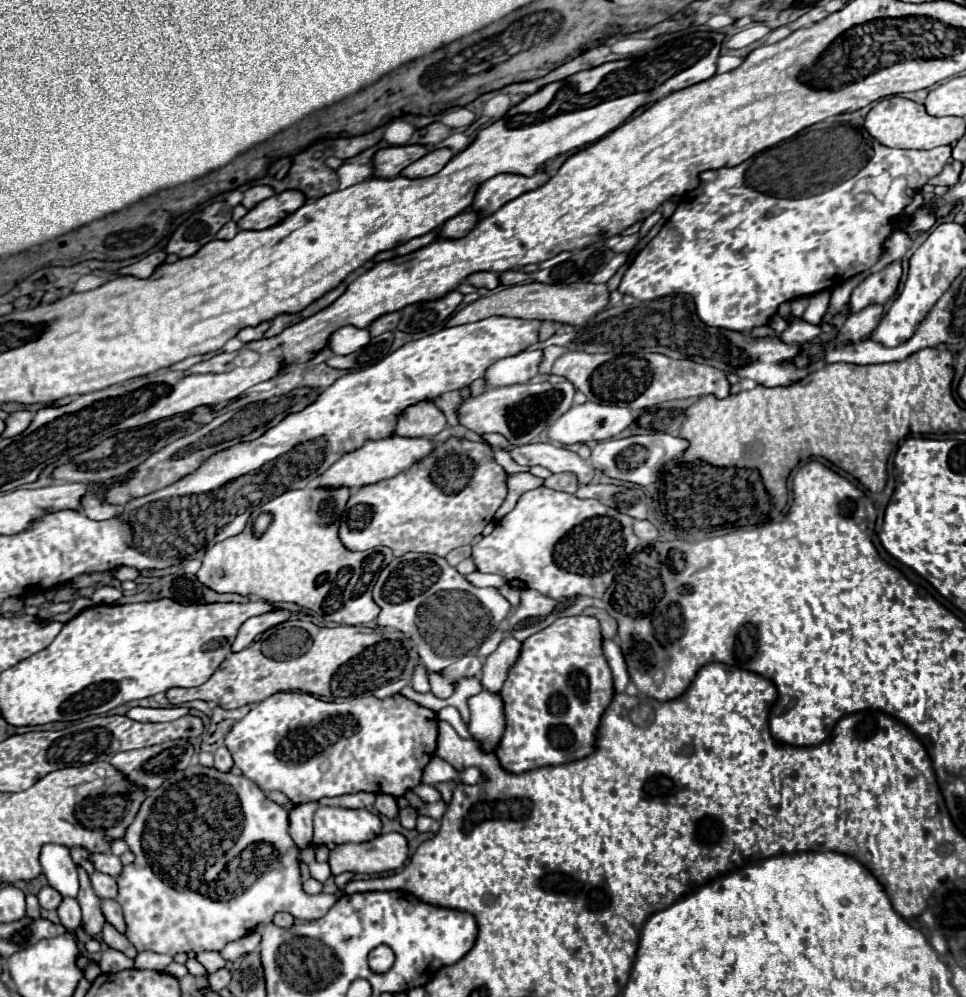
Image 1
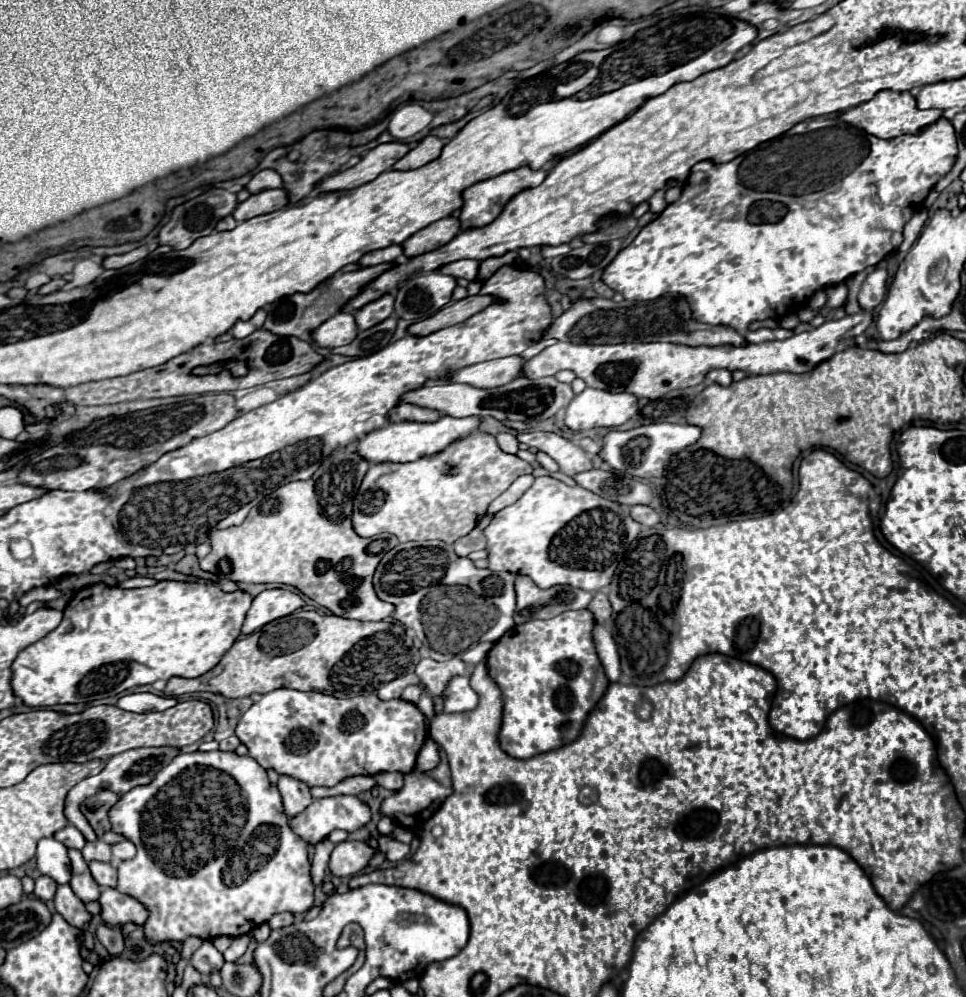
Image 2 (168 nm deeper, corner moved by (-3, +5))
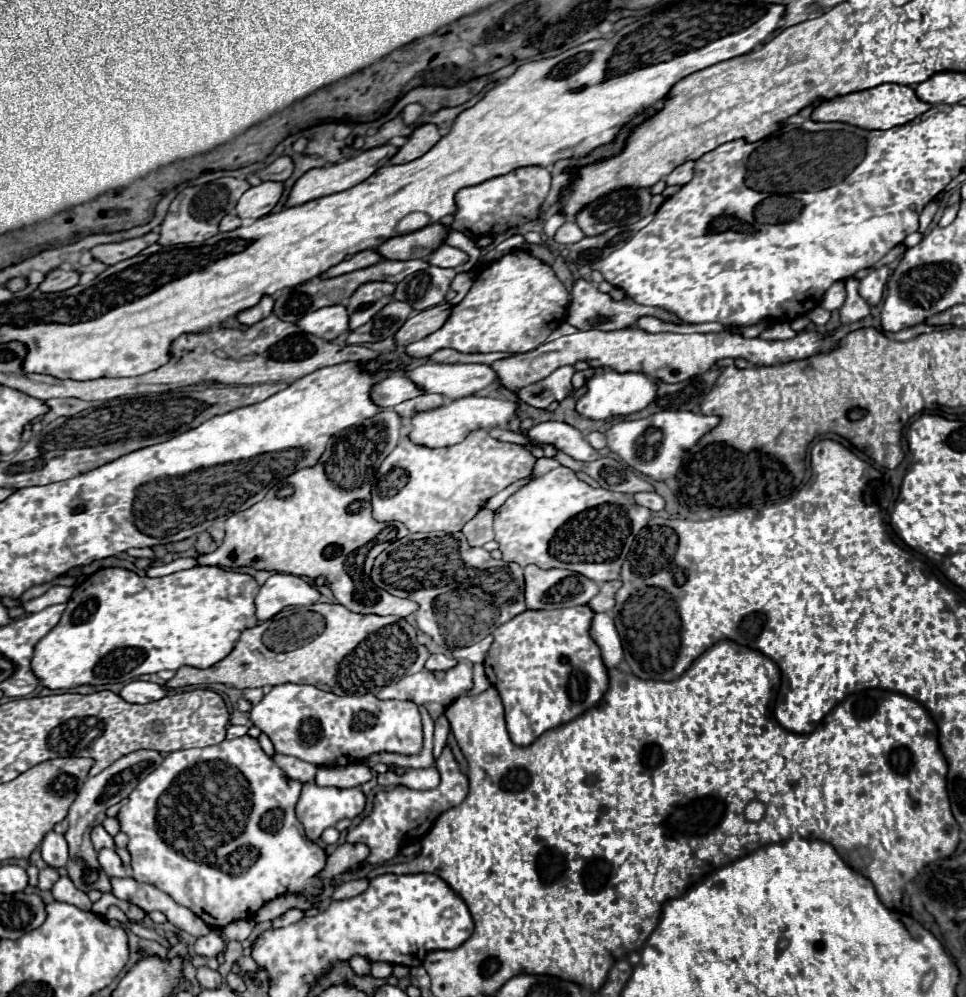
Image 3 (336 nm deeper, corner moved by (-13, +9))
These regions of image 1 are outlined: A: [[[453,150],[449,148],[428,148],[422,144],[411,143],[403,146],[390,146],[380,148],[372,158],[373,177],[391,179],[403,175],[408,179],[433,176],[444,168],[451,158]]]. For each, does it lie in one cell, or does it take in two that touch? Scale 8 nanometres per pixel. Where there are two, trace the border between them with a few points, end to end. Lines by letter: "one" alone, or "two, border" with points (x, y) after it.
A: two, border (430, 148), (421, 157), (409, 163), (400, 174)

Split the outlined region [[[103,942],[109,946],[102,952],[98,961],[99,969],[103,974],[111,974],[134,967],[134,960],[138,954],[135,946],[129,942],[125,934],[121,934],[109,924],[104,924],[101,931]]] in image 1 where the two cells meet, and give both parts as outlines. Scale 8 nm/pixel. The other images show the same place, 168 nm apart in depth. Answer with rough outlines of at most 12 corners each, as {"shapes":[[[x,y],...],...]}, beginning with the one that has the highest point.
{"shapes":[[[109,924],[101,931],[103,942],[135,959],[138,952],[125,934]],[[113,947],[102,953],[98,966],[103,974],[134,967],[134,960]]]}

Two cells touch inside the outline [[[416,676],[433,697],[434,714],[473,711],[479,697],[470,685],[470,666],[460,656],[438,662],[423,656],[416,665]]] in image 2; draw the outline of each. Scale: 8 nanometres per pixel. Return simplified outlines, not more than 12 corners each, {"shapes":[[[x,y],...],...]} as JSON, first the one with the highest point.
{"shapes":[[[423,656],[415,668],[433,697],[434,714],[445,712],[450,680],[471,669],[460,656],[443,662]],[[467,673],[450,680],[445,712],[476,709],[479,697]]]}

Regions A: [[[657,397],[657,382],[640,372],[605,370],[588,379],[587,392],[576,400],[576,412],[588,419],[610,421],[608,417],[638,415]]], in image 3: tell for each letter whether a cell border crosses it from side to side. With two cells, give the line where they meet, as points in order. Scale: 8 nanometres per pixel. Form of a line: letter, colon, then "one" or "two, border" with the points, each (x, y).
A: one

